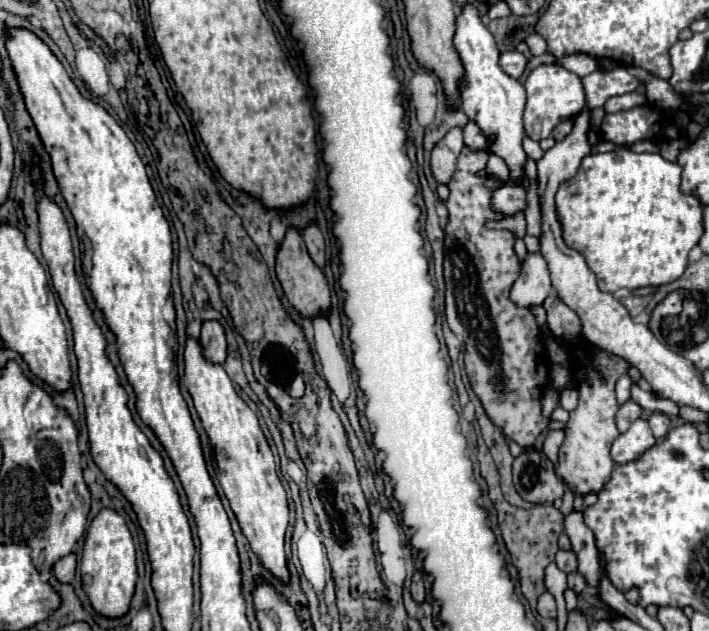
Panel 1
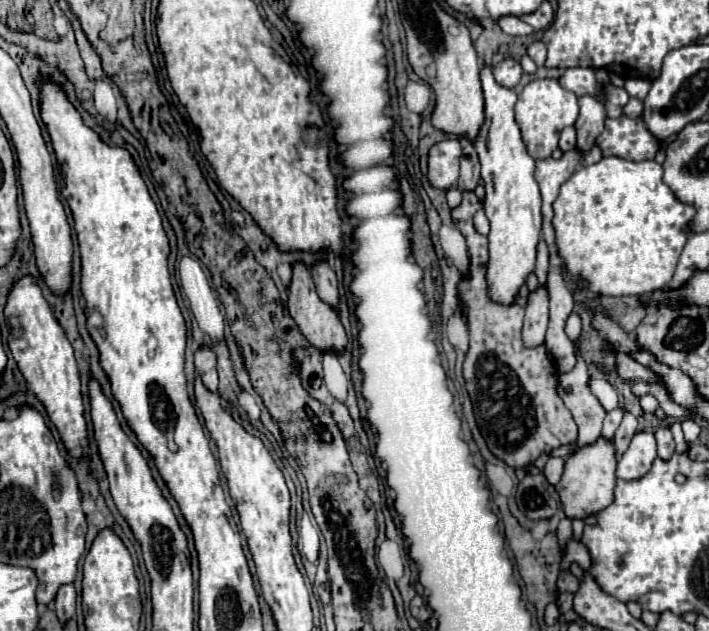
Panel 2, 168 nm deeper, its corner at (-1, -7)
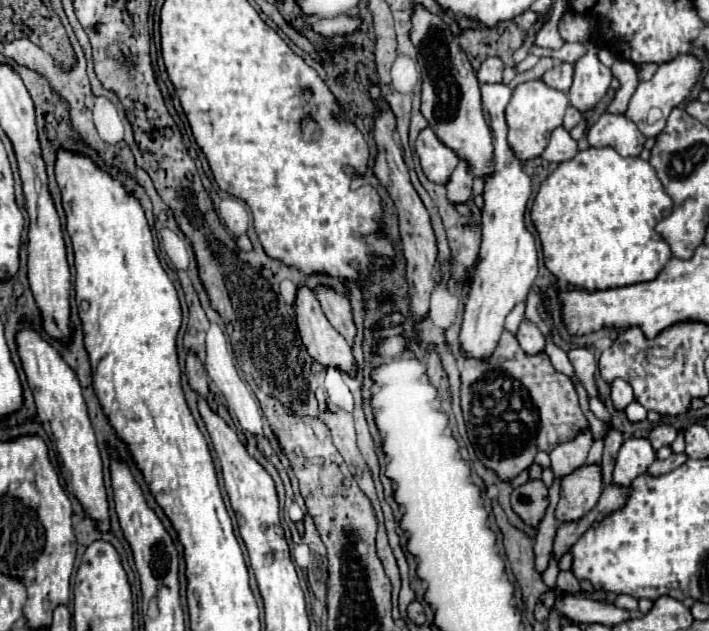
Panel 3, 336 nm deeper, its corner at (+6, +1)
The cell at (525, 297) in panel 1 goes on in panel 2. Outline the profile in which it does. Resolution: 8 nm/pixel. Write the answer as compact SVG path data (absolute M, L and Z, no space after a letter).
M540 287L538 291L530 293L526 317L524 317L524 329L522 329L522 341L526 347L538 347L544 345L548 327L548 291Z

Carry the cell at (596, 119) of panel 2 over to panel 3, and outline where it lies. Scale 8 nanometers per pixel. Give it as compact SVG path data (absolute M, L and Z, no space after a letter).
M585 43L585 47L587 47L587 55L583 55L575 63L575 77L569 89L569 101L581 113L591 111L605 97L609 83L613 79L611 69L597 59L599 45Z

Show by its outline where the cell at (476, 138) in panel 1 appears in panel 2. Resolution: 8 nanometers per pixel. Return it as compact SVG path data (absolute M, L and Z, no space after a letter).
M472 143L464 145L464 159L460 163L460 177L458 177L458 189L460 191L474 191L480 181L480 161L474 151Z

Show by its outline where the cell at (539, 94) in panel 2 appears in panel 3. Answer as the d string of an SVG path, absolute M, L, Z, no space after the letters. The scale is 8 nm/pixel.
M541 79L525 81L525 83L515 87L513 97L511 97L511 101L505 109L505 119L507 119L507 125L509 125L507 141L513 149L513 153L521 161L539 157L545 151L545 147L549 143L549 135L551 135L553 129L557 129L561 125L567 105L569 105L567 93L563 93L559 89L553 89L553 87L547 87Z

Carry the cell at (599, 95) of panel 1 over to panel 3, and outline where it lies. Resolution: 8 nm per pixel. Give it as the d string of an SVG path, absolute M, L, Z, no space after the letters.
M561 63L553 69L549 69L541 79L553 87L553 89L559 89L559 91L569 91L571 87L571 81L573 81L573 71L575 71L575 65L573 63Z

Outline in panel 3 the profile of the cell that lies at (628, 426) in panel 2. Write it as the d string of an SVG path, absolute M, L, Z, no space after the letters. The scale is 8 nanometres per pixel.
M611 427L607 437L605 437L605 451L603 451L603 461L601 461L601 469L603 469L603 481L605 483L611 483L611 471L615 467L615 457L617 457L617 451L621 447L621 431Z

